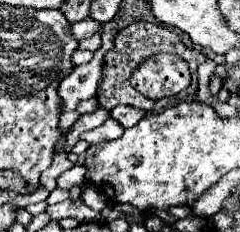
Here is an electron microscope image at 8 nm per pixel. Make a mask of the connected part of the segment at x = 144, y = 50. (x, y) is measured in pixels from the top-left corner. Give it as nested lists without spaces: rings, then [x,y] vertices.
[[[134,19],[130,25],[126,25],[114,39],[114,49],[110,49],[106,53],[106,61],[104,61],[104,79],[102,83],[98,85],[98,91],[96,91],[96,97],[98,97],[98,103],[104,105],[106,109],[114,109],[116,105],[132,105],[132,107],[138,107],[142,111],[150,111],[154,109],[154,101],[152,99],[146,99],[144,95],[140,95],[132,85],[130,85],[130,77],[132,73],[152,55],[158,55],[158,53],[174,53],[174,55],[180,55],[182,59],[188,61],[190,65],[190,71],[192,71],[192,83],[186,91],[182,91],[180,95],[174,97],[174,103],[182,101],[184,97],[188,95],[194,95],[196,89],[198,89],[198,65],[208,61],[208,55],[204,51],[198,51],[198,49],[190,49],[186,47],[180,37],[172,31],[168,31],[168,27],[162,27],[162,25],[156,25],[156,23],[150,23],[150,21],[144,21],[144,19]]]

